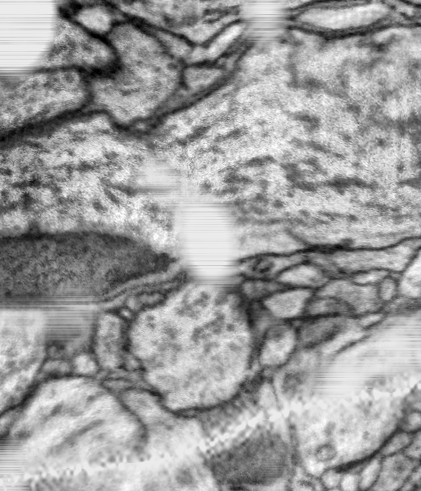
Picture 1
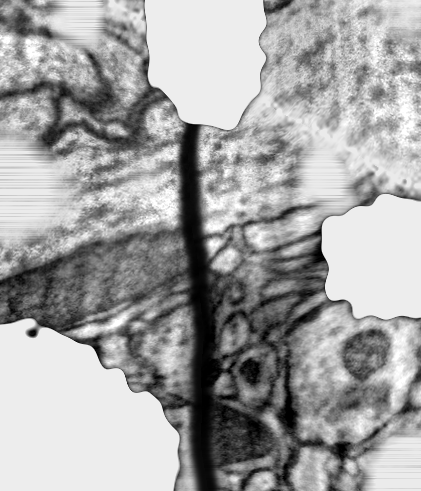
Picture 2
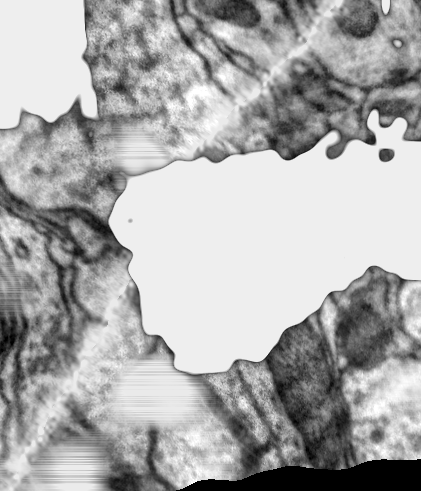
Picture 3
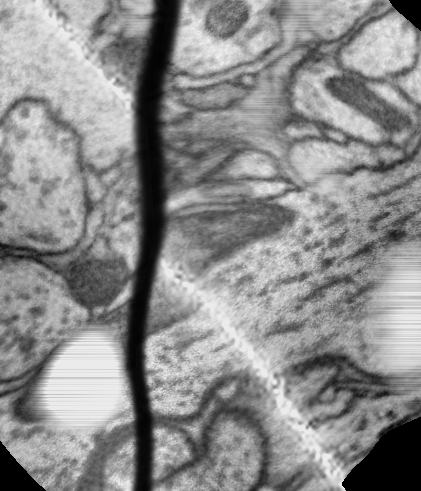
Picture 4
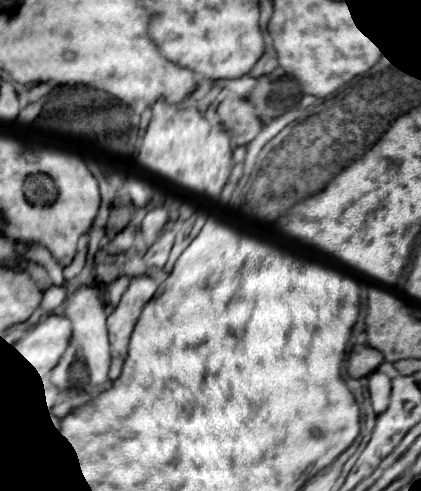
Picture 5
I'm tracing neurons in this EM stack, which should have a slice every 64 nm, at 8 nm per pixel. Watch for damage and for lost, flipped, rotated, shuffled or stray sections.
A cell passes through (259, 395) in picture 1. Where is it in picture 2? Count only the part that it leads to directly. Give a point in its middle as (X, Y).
(222, 386)

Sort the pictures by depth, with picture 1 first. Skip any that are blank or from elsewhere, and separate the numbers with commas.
1, 5, 2, 4, 3

